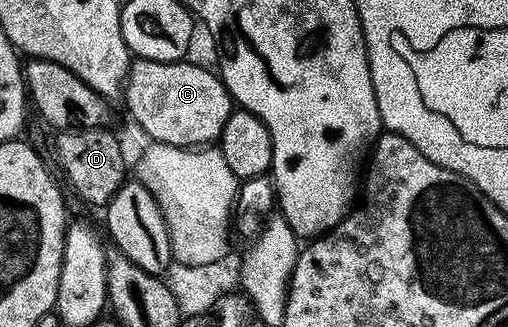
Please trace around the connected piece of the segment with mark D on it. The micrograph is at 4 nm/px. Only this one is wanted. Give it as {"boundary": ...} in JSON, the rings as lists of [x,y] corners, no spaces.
{"boundary":[[[82,127],[72,128],[67,131],[58,131],[53,146],[57,160],[74,192],[80,198],[99,208],[105,208],[111,202],[113,196],[126,183],[127,170],[129,174],[129,164],[125,162],[125,154],[118,138],[108,127]]]}

